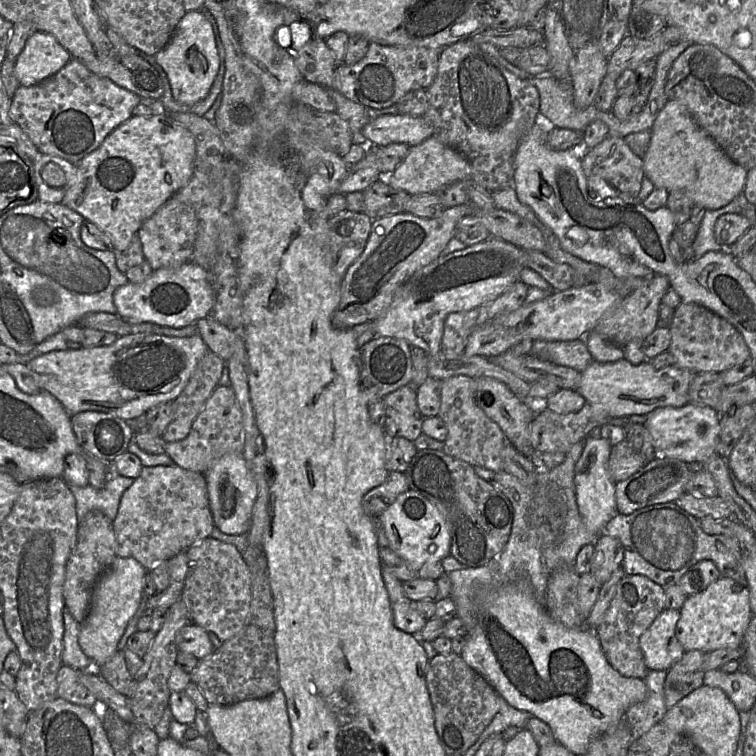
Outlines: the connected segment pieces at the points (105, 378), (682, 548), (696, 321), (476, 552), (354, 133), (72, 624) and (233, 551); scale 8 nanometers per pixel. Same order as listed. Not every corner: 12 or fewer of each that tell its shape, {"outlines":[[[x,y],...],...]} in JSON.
{"outlines":[[[136,334],[26,365],[72,415],[134,421],[173,402],[209,351]],[[675,502],[615,514],[626,575],[664,589],[700,560],[748,587],[735,536]],[[681,302],[669,326],[675,366],[717,372],[750,351],[726,319]],[[417,451],[404,474],[433,503],[450,555],[481,567],[513,523],[503,493],[474,466]],[[334,89],[335,113],[349,125],[352,144],[370,146],[362,134],[370,120],[365,107]],[[63,610],[62,663],[97,668],[78,642],[80,624]],[[207,537],[186,550],[181,600],[221,642],[250,624],[241,553]]]}

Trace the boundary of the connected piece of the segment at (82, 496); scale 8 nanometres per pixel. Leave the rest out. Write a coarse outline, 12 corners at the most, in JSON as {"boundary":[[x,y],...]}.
{"boundary":[[115,473],[101,489],[67,484],[79,523],[92,510],[109,520],[134,479]]}

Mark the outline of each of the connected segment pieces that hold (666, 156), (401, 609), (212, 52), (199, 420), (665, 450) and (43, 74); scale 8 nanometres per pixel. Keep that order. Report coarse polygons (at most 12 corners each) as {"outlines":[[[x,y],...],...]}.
{"outlines":[[[668,99],[642,160],[655,187],[705,210],[747,171]],[[384,565],[382,578],[395,627],[419,633],[427,620],[412,607],[402,582]],[[184,15],[155,54],[177,102],[206,98],[219,71],[213,27]],[[217,386],[186,438],[166,443],[178,466],[204,474],[242,453],[242,410]],[[687,403],[646,414],[657,456],[704,463],[720,415]],[[36,31],[16,58],[21,86],[56,74],[71,59]]]}

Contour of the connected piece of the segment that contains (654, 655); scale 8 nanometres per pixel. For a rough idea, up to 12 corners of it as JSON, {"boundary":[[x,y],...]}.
{"boundary":[[664,609],[640,636],[649,671],[668,671],[685,653],[680,610]]}

